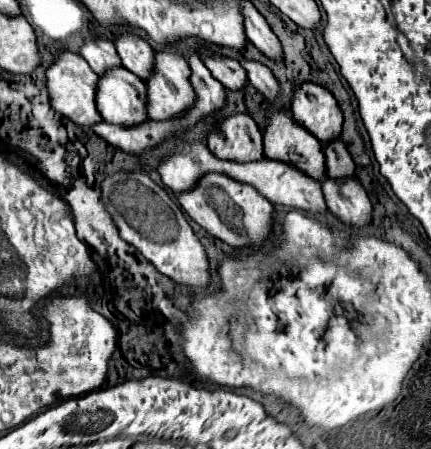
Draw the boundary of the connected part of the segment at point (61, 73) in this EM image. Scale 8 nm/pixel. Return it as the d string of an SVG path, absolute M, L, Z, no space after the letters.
M68 50L60 52L58 58L46 68L46 88L50 94L52 108L80 126L92 126L100 118L94 102L96 80L98 80L98 74L92 72L92 68L88 68L88 64L80 60L80 56Z

